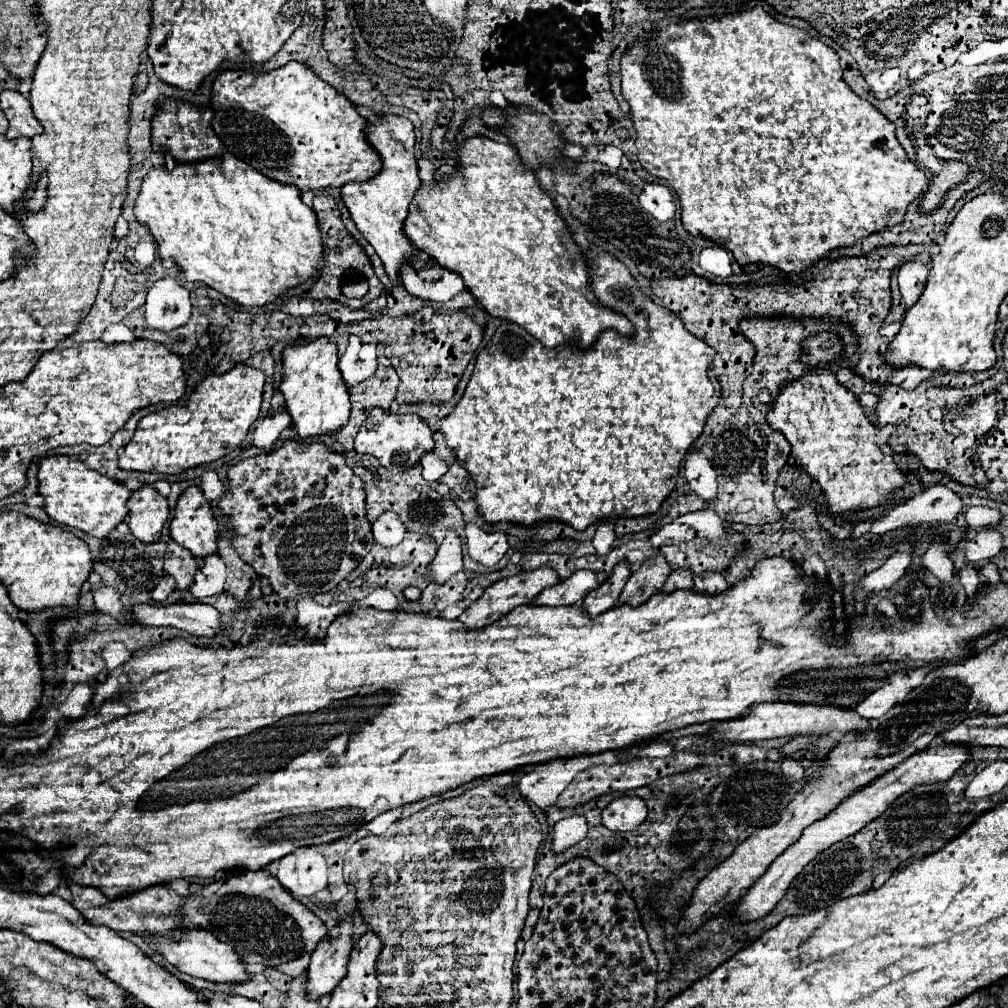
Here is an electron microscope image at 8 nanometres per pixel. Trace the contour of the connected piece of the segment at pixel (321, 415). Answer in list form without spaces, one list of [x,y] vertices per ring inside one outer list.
[[[319,337],[311,343],[303,343],[303,345],[289,345],[283,351],[283,381],[281,381],[281,393],[285,395],[285,405],[287,411],[291,413],[295,431],[299,433],[299,437],[307,439],[313,437],[315,433],[327,433],[327,431],[335,431],[339,427],[343,427],[349,419],[349,389],[341,377],[341,371],[337,367],[337,343],[331,341],[329,337]]]

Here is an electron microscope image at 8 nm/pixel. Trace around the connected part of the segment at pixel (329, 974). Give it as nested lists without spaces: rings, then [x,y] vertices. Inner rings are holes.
[[[353,915],[337,925],[339,937],[327,939],[317,945],[311,955],[311,963],[307,969],[307,997],[321,999],[331,995],[339,981],[345,977],[349,953],[353,949],[351,931],[353,931]]]

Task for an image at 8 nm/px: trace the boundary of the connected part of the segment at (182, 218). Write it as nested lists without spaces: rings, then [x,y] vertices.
[[[225,151],[221,157],[211,157],[211,159],[205,159],[205,161],[197,161],[197,163],[177,163],[173,171],[165,169],[165,167],[155,167],[147,173],[147,177],[143,179],[143,185],[141,185],[141,193],[137,197],[137,203],[135,203],[135,219],[143,225],[149,227],[151,235],[155,237],[155,241],[159,243],[159,255],[161,259],[167,259],[171,257],[183,271],[185,271],[185,279],[187,281],[201,281],[205,283],[207,287],[223,293],[225,297],[233,299],[235,303],[239,305],[245,305],[245,307],[255,307],[255,305],[265,305],[265,303],[271,303],[275,301],[283,291],[307,281],[315,271],[317,271],[317,263],[321,261],[323,257],[323,245],[321,245],[321,233],[319,233],[319,227],[317,227],[317,217],[313,213],[313,209],[309,209],[303,201],[301,201],[301,193],[295,189],[295,187],[289,187],[289,185],[279,185],[277,181],[271,181],[269,177],[265,177],[263,173],[259,173],[257,169],[253,169],[251,165],[243,163],[241,159],[237,159],[233,153]]]

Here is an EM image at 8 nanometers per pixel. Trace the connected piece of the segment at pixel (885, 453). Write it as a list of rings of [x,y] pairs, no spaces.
[[[823,369],[821,375],[807,373],[789,385],[785,385],[779,393],[779,397],[773,403],[773,409],[767,415],[769,425],[783,433],[787,441],[791,443],[791,455],[795,457],[797,465],[801,465],[823,489],[829,509],[833,513],[847,513],[847,511],[859,511],[859,509],[871,509],[881,505],[887,495],[901,487],[905,483],[903,473],[897,469],[893,461],[893,451],[887,445],[891,433],[895,431],[893,425],[887,427],[875,427],[865,417],[857,397],[847,391],[841,383],[837,383],[835,373],[831,369]]]

